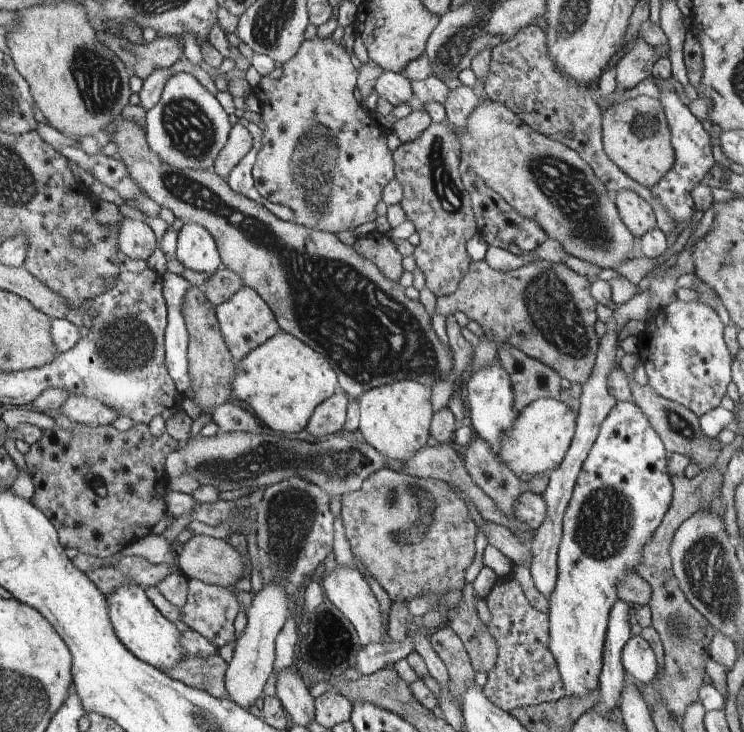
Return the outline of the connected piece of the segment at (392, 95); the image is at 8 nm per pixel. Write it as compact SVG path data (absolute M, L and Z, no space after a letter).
M384 71L376 80L374 91L393 107L401 103L416 104L412 84L404 73Z

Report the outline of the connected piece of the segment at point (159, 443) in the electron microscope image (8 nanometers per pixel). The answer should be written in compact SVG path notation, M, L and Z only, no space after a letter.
M77 423L74 430L64 430L58 426L44 429L43 436L32 444L30 451L24 455L35 487L31 500L52 522L62 546L100 559L112 557L132 542L146 537L148 520L152 520L154 526L164 517L166 474L162 470L166 456L177 451L178 444L179 442L167 433L158 437L152 436L149 426L144 424L135 424L125 432L110 424L88 427Z

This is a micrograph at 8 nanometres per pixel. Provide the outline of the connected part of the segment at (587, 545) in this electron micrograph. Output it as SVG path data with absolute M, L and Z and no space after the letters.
M618 401L600 426L563 515L563 536L557 553L557 582L548 598L547 648L557 664L565 697L582 699L599 688L609 611L618 599L616 584L639 565L642 548L662 523L673 500L667 461L668 452L646 416L632 402Z

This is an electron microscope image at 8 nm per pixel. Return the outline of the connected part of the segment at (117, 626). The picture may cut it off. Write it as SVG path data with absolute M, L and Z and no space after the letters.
M121 585L105 597L109 606L109 620L114 633L129 652L160 670L170 669L186 655L182 651L181 633L169 622L146 597L140 585Z

